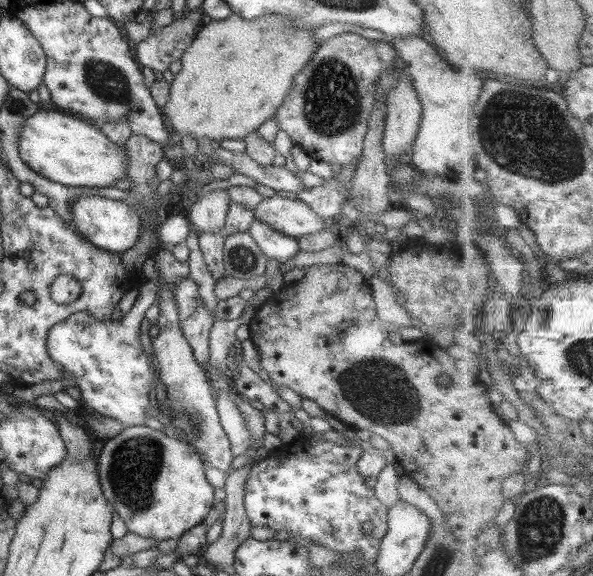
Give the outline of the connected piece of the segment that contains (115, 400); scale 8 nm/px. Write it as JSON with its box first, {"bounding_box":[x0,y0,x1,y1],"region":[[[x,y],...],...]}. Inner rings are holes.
{"bounding_box":[45,280,159,428],"region":[[[156,280],[144,281],[138,287],[131,308],[119,320],[100,320],[86,311],[78,311],[54,323],[45,334],[46,354],[73,377],[79,389],[80,404],[85,403],[95,413],[114,419],[124,428],[143,425],[149,389],[154,387],[147,353],[139,344],[139,325],[145,311],[153,305],[159,288]]]}

